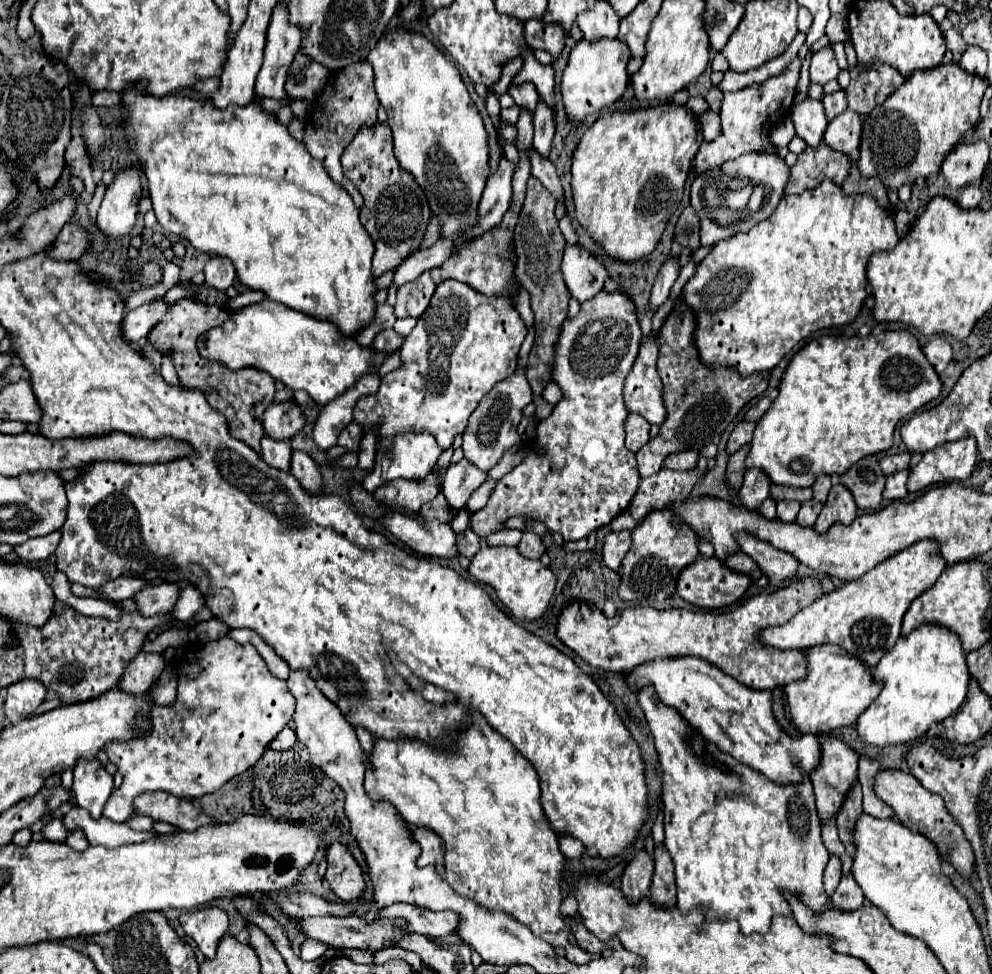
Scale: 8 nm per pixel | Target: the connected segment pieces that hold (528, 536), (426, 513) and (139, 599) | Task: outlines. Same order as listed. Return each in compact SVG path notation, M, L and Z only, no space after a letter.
M525 531L525 533L523 533L523 539L521 539L521 543L517 545L517 549L519 549L519 553L521 553L523 557L527 557L527 559L539 559L539 557L547 551L543 539L541 539L539 535L531 533L531 531Z
M439 493L431 503L425 503L421 507L421 515L423 515L423 519L435 519L441 523L451 523L451 519L457 515L457 511L453 511L447 505L447 499L443 497L443 493Z
M173 583L147 585L133 595L133 599L139 607L139 613L147 615L147 617L169 613L173 609L177 597L179 597L179 587Z

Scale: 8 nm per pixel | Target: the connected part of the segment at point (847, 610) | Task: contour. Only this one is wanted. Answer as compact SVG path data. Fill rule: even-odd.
M923 539L907 551L893 555L887 563L879 563L861 579L849 581L843 587L825 593L809 607L795 613L785 625L769 627L761 633L761 641L779 649L809 649L815 645L833 643L875 667L881 657L895 645L901 635L901 619L915 597L927 591L947 567L935 539Z

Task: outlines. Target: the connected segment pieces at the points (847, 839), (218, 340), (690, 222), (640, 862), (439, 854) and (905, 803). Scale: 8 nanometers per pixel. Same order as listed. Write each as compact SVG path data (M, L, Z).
M853 783L847 797L845 797L845 801L843 801L843 805L841 805L841 809L839 809L839 813L837 813L839 837L845 843L849 855L851 855L851 833L849 833L849 829L851 829L855 817L861 815L861 811L863 811L861 809L861 785Z
M271 299L247 305L233 313L223 325L211 329L199 349L199 355L219 361L231 371L243 367L265 371L293 391L305 389L319 405L329 403L353 387L361 375L377 371L387 357L387 353L361 347L357 341L341 337L333 323L315 321L315 317Z
M691 205L679 217L679 223L675 227L675 241L687 249L699 247L699 215Z
M639 851L623 871L623 879L621 879L623 895L629 901L637 901L649 895L651 875L653 875L653 859L649 853Z
M415 827L413 829L413 837L421 845L421 849L423 849L423 853L421 853L419 861L417 861L419 867L443 863L445 847L443 847L443 841L441 841L441 837L437 833L429 831L427 827Z
M879 769L875 775L873 791L881 801L885 801L887 805L891 805L895 809L895 817L903 825L907 825L909 829L915 829L917 833L931 839L939 847L945 861L949 861L957 873L967 877L969 873L975 871L975 867L971 867L971 859L973 859L971 845L965 843L963 831L959 831L959 827L955 827L955 821L951 819L951 815L947 815L947 809L943 807L943 799L939 795L923 789L921 783L911 773L901 771L901 769Z

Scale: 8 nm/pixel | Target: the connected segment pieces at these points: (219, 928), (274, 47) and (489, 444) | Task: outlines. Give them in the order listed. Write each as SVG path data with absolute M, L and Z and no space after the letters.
M205 907L199 911L189 911L179 917L183 931L191 937L205 957L215 957L219 939L227 933L229 919L227 913L219 907Z
M279 3L273 11L267 31L265 57L255 83L257 97L271 97L277 101L283 101L287 97L287 71L295 59L299 43L301 35L295 31L295 27L291 27L291 23L287 23L287 9L283 3Z
M517 369L511 377L507 377L503 383L497 383L479 403L479 407L473 411L469 425L463 433L463 451L465 457L471 459L471 463L475 463L479 469L489 471L493 465L497 465L497 461L503 457L503 453L507 449L511 449L517 441L517 425L523 417L523 409L525 405L529 405L533 401L533 393L531 387L527 383L525 371Z

